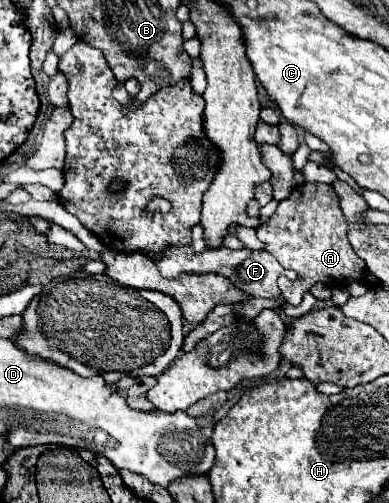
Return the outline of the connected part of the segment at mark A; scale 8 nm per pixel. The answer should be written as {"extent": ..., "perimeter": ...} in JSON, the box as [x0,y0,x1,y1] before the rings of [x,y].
{"extent":[257,183,365,291],"perimeter":[[[303,183],[277,205],[277,211],[267,223],[257,229],[257,237],[263,241],[263,249],[269,251],[285,269],[297,273],[293,291],[309,291],[315,283],[323,283],[331,289],[347,287],[353,281],[363,279],[365,263],[359,259],[347,239],[347,219],[339,205],[339,195],[325,183]]]}

